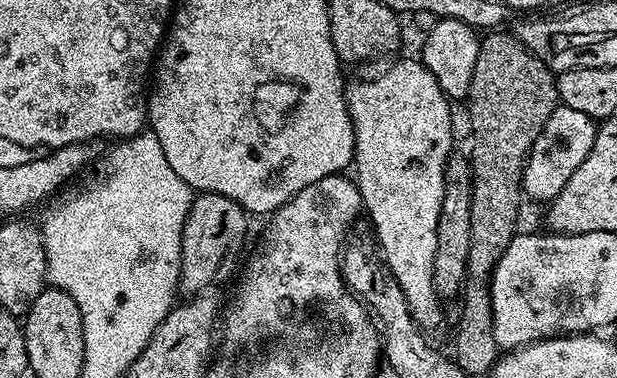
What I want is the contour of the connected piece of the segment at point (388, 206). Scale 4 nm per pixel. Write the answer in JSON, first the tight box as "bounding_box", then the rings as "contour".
{"bounding_box":[345,58,454,341],"contour":[[[395,58],[387,71],[379,73],[375,79],[366,79],[363,83],[354,83],[345,88],[346,108],[350,114],[350,120],[354,126],[354,162],[352,164],[353,174],[356,176],[358,192],[362,198],[362,205],[365,214],[370,214],[370,223],[374,226],[374,235],[378,238],[377,246],[380,248],[380,258],[386,264],[386,268],[392,273],[392,277],[400,285],[404,297],[410,306],[410,316],[414,318],[414,324],[419,332],[425,335],[427,340],[435,341],[442,335],[442,326],[446,323],[446,317],[442,313],[443,302],[440,300],[438,290],[434,287],[434,266],[436,265],[436,225],[440,221],[440,205],[444,201],[444,173],[446,172],[446,163],[451,157],[454,147],[454,123],[450,120],[451,100],[446,98],[445,93],[440,89],[436,77],[417,58],[398,59]]]}

